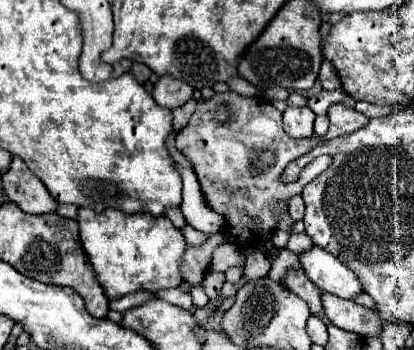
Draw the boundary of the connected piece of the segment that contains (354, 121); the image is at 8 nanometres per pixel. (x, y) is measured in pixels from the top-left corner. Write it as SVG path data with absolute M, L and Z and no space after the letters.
M341 103L331 105L327 117L329 117L331 125L329 125L329 131L327 131L325 139L335 139L335 137L341 137L341 135L349 135L349 133L361 129L369 121L363 113L359 113L355 109L349 109L349 107L343 107Z

